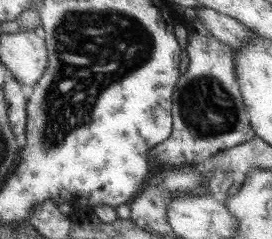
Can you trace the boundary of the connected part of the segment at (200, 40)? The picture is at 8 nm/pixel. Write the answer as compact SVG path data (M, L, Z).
M197 19L186 21L189 40L187 43L187 53L189 65L187 71L180 75L179 81L173 89L171 97L172 132L165 140L149 151L149 156L155 157L157 161L180 167L182 164L204 163L207 165L208 159L215 157L217 153L225 151L235 145L243 145L256 135L250 124L248 113L241 97L237 76L235 76L235 49L221 41L218 41Z

